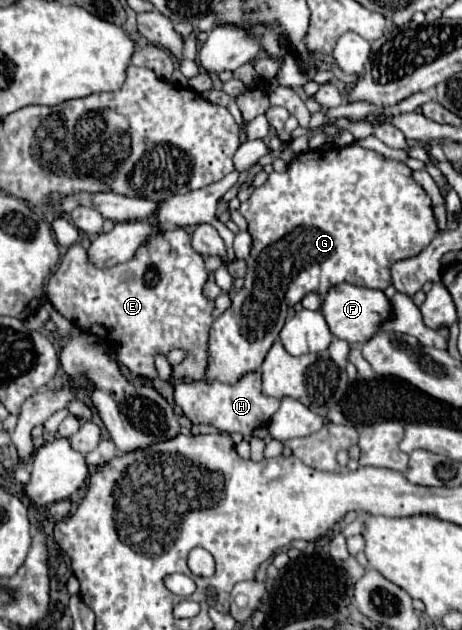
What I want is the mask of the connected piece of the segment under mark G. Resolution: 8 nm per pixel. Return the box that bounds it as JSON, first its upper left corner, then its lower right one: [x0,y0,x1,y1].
[207,146,437,382]

